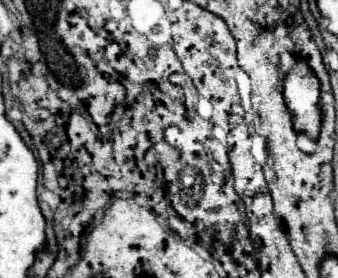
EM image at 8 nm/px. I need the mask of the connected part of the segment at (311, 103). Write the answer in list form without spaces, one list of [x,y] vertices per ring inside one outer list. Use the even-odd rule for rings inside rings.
[[[300,55],[294,57],[292,69],[284,77],[284,101],[290,109],[296,133],[308,137],[310,141],[318,141],[322,125],[320,79]]]

